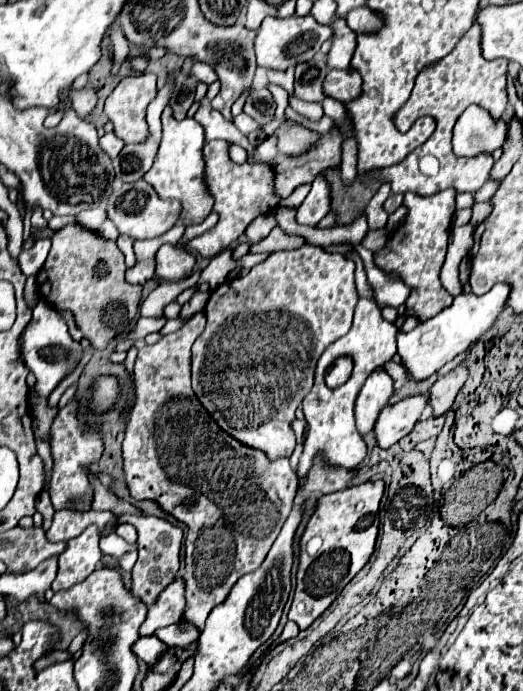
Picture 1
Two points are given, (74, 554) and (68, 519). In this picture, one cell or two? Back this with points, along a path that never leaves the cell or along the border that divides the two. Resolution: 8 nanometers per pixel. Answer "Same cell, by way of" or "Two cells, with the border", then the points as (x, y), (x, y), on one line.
Two cells, with the border (66, 543), (68, 540), (82, 534), (88, 526), (96, 525), (100, 531)

